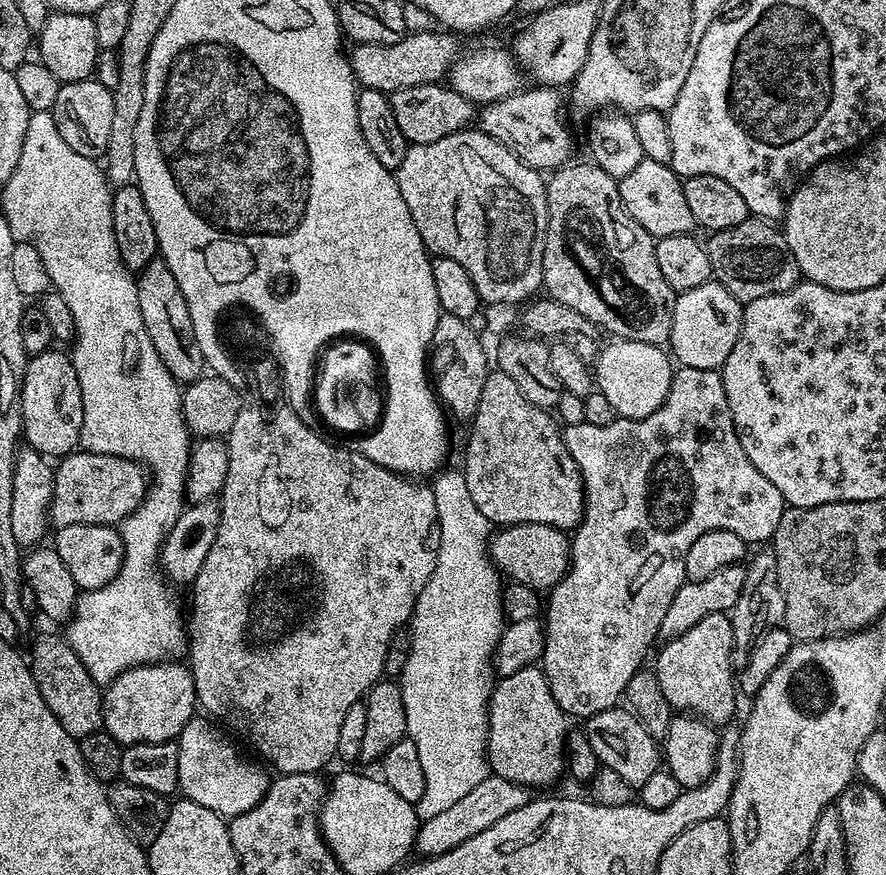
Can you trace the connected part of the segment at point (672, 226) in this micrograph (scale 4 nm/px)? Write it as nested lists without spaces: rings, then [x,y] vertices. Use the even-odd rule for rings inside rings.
[[[644,159],[642,162],[638,162],[638,166],[631,174],[626,174],[618,183],[620,197],[630,214],[630,218],[634,218],[634,222],[638,222],[638,226],[642,226],[642,230],[646,230],[653,238],[673,236],[674,234],[686,236],[697,227],[694,214],[690,214],[690,206],[686,203],[686,194],[681,177],[677,176],[669,165]]]

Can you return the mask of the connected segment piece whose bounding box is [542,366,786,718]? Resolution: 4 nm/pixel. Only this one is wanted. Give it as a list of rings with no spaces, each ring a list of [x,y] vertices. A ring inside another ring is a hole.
[[[683,366],[677,367],[672,374],[672,381],[670,382],[670,390],[666,394],[666,398],[662,402],[662,406],[658,406],[658,410],[654,410],[654,414],[650,414],[641,420],[626,420],[617,418],[609,422],[606,426],[590,426],[589,424],[563,425],[562,435],[566,442],[566,450],[570,450],[570,458],[574,458],[574,462],[578,462],[578,470],[584,479],[584,516],[580,523],[576,525],[574,531],[570,536],[570,547],[572,550],[572,562],[568,566],[568,573],[562,578],[562,582],[558,582],[546,596],[546,614],[548,610],[548,620],[543,621],[544,626],[544,654],[542,657],[542,667],[544,670],[544,677],[548,679],[550,686],[550,694],[554,694],[554,702],[558,702],[560,709],[569,717],[581,716],[587,718],[598,714],[602,710],[610,710],[617,707],[621,703],[624,691],[626,690],[626,682],[630,682],[630,678],[634,678],[634,674],[641,671],[644,659],[653,651],[652,643],[657,643],[660,635],[660,627],[662,626],[662,617],[666,614],[666,609],[669,608],[670,602],[674,598],[674,594],[678,594],[678,590],[686,582],[684,571],[686,570],[686,554],[690,551],[690,546],[694,546],[694,542],[702,534],[706,534],[710,530],[730,530],[734,534],[738,534],[738,538],[742,538],[744,543],[749,546],[760,546],[765,542],[771,541],[774,530],[778,530],[778,522],[782,518],[784,509],[786,507],[782,494],[778,494],[777,488],[774,487],[774,482],[770,482],[770,478],[762,478],[760,471],[754,466],[754,462],[750,462],[750,458],[746,458],[746,450],[742,450],[742,442],[736,433],[734,426],[734,418],[730,414],[730,404],[726,402],[726,390],[722,386],[722,378],[717,370],[694,370],[693,368],[686,368]]]

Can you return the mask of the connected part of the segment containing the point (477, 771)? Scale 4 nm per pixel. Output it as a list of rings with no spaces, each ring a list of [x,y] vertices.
[[[445,467],[443,470],[435,473],[431,477],[430,487],[434,494],[434,502],[438,506],[438,518],[440,519],[440,545],[438,546],[438,558],[434,566],[434,574],[430,574],[430,582],[419,594],[416,595],[416,605],[412,611],[410,629],[412,634],[407,637],[409,644],[409,656],[406,658],[405,668],[398,677],[398,683],[402,690],[402,706],[406,706],[406,726],[408,727],[407,739],[414,742],[418,750],[418,758],[422,761],[422,774],[425,775],[426,782],[430,785],[430,790],[422,794],[422,798],[414,805],[417,816],[421,821],[434,818],[434,814],[442,814],[449,806],[454,806],[454,802],[459,802],[465,794],[470,794],[478,782],[482,782],[490,775],[488,767],[488,699],[492,697],[494,687],[494,653],[496,643],[500,640],[500,635],[506,627],[506,617],[502,602],[502,581],[501,573],[492,562],[491,556],[488,555],[488,549],[482,543],[476,544],[480,532],[485,538],[491,537],[494,532],[494,525],[488,521],[486,514],[474,506],[474,498],[470,498],[470,490],[466,490],[466,478],[459,467]]]

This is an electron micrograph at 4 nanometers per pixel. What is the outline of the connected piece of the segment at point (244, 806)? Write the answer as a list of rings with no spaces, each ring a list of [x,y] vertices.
[[[204,716],[192,717],[177,736],[179,791],[200,806],[231,818],[252,810],[265,796],[270,778],[222,732],[217,723]]]

